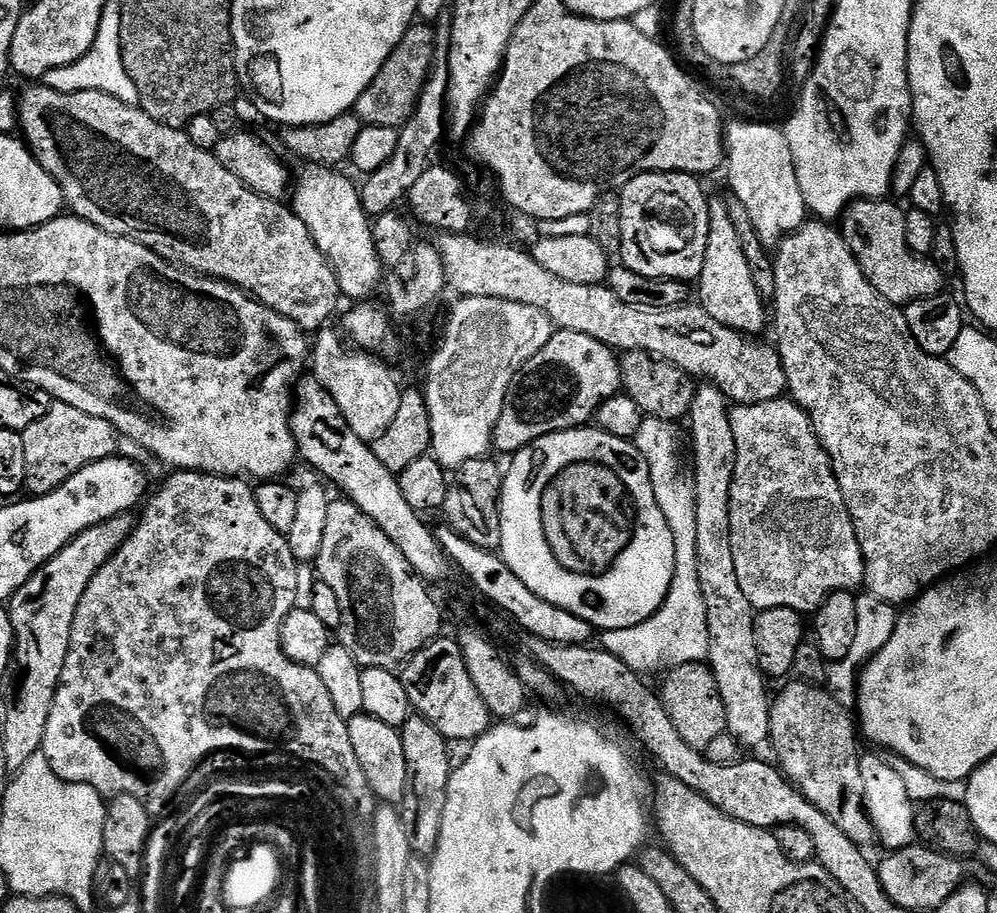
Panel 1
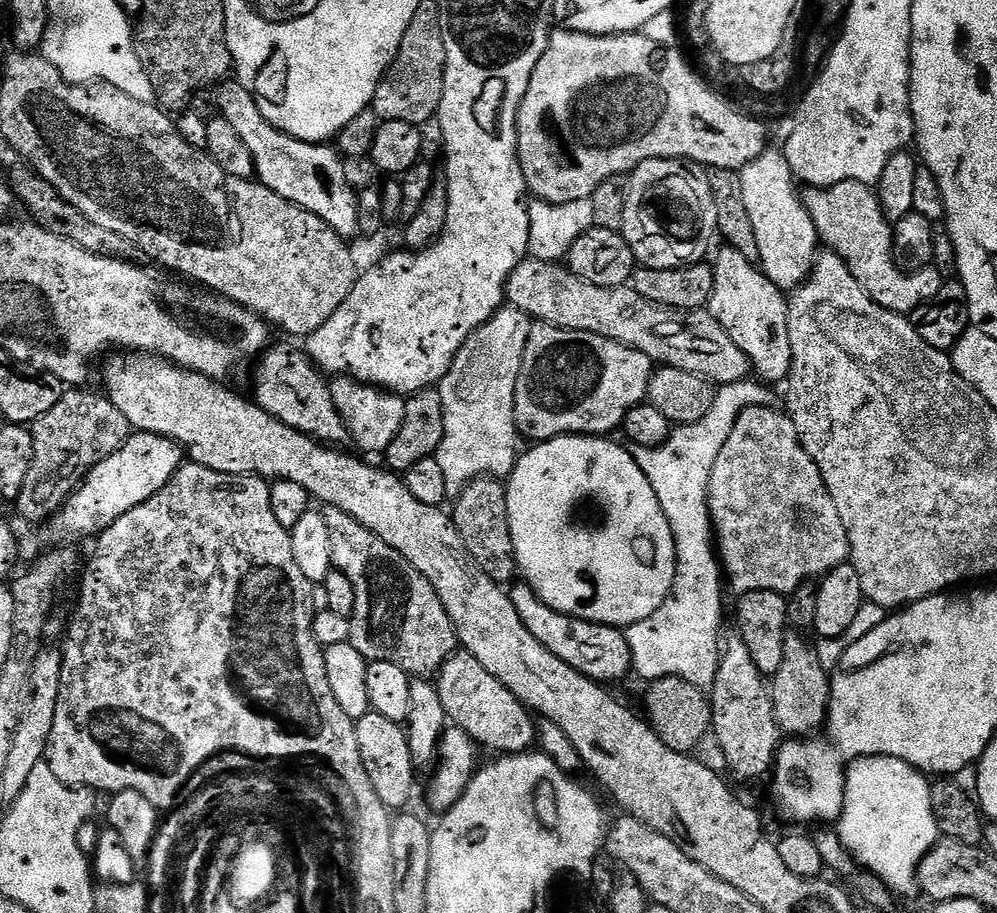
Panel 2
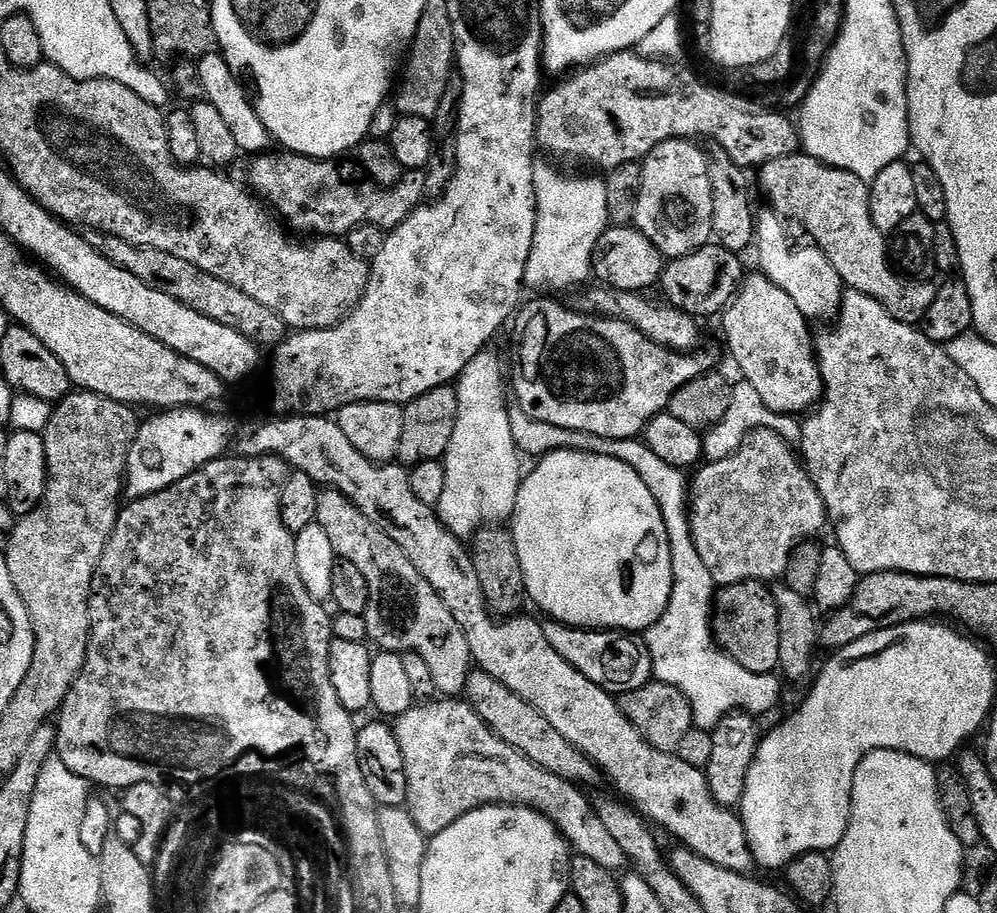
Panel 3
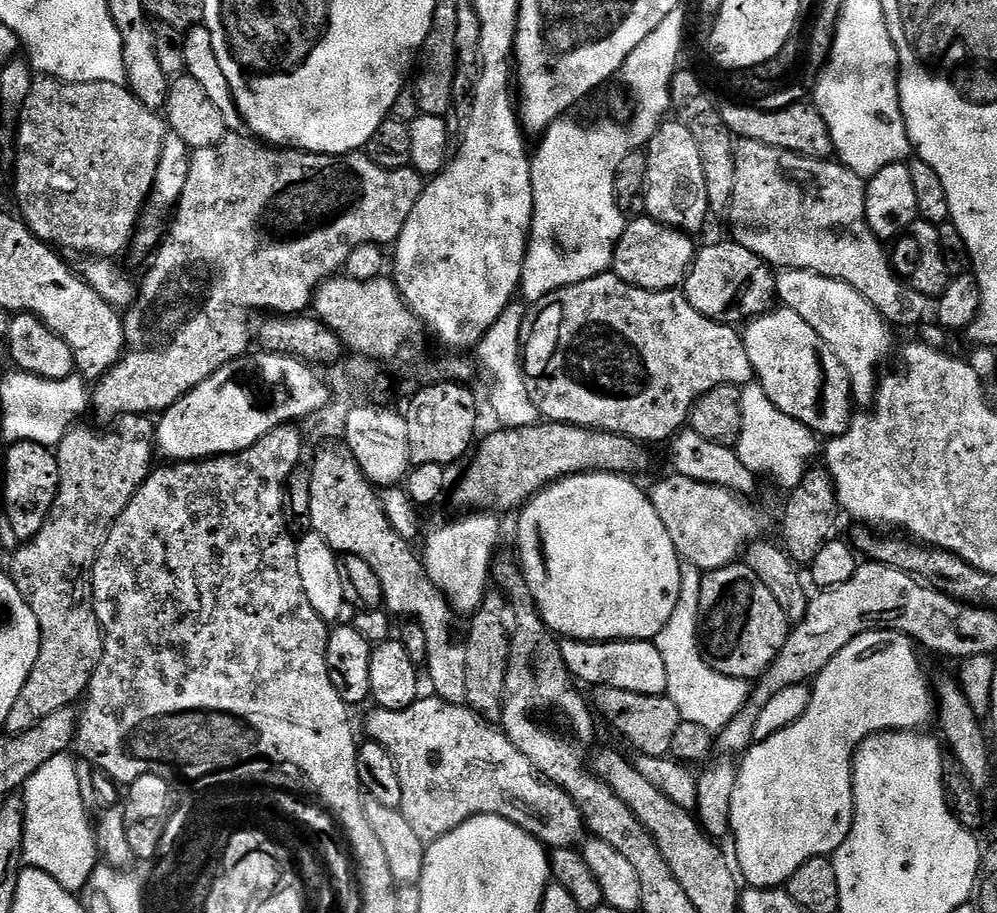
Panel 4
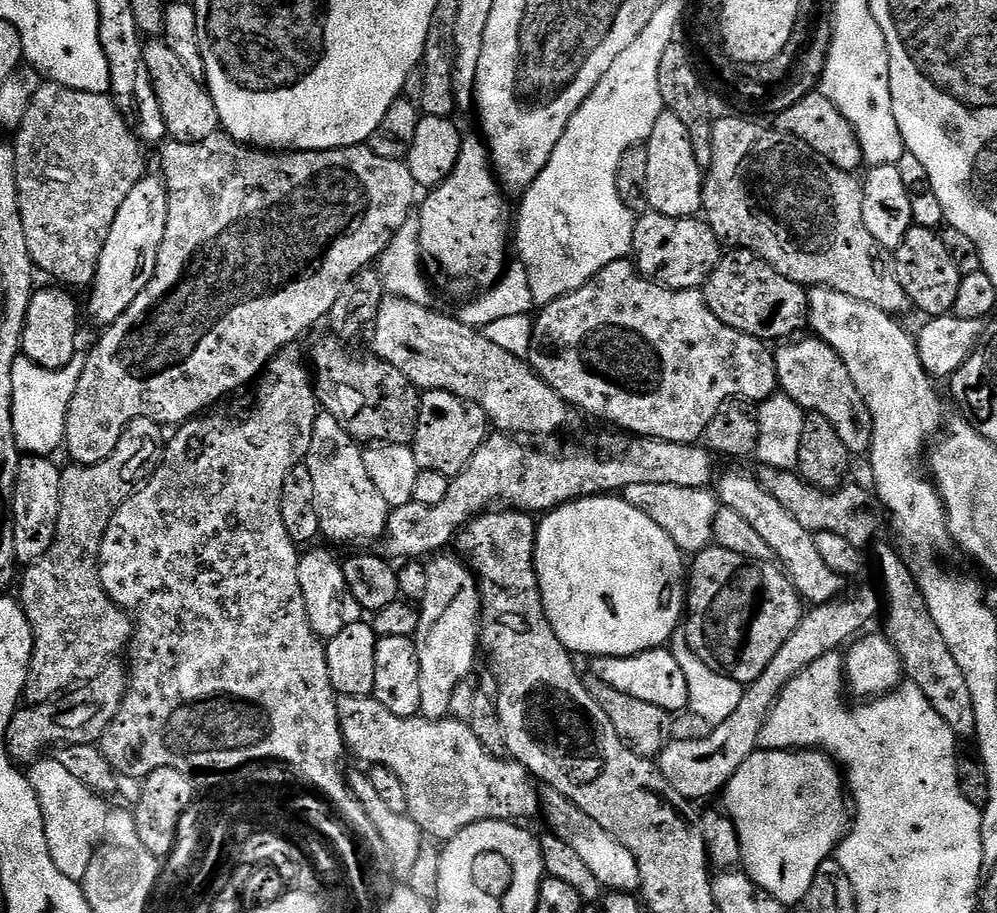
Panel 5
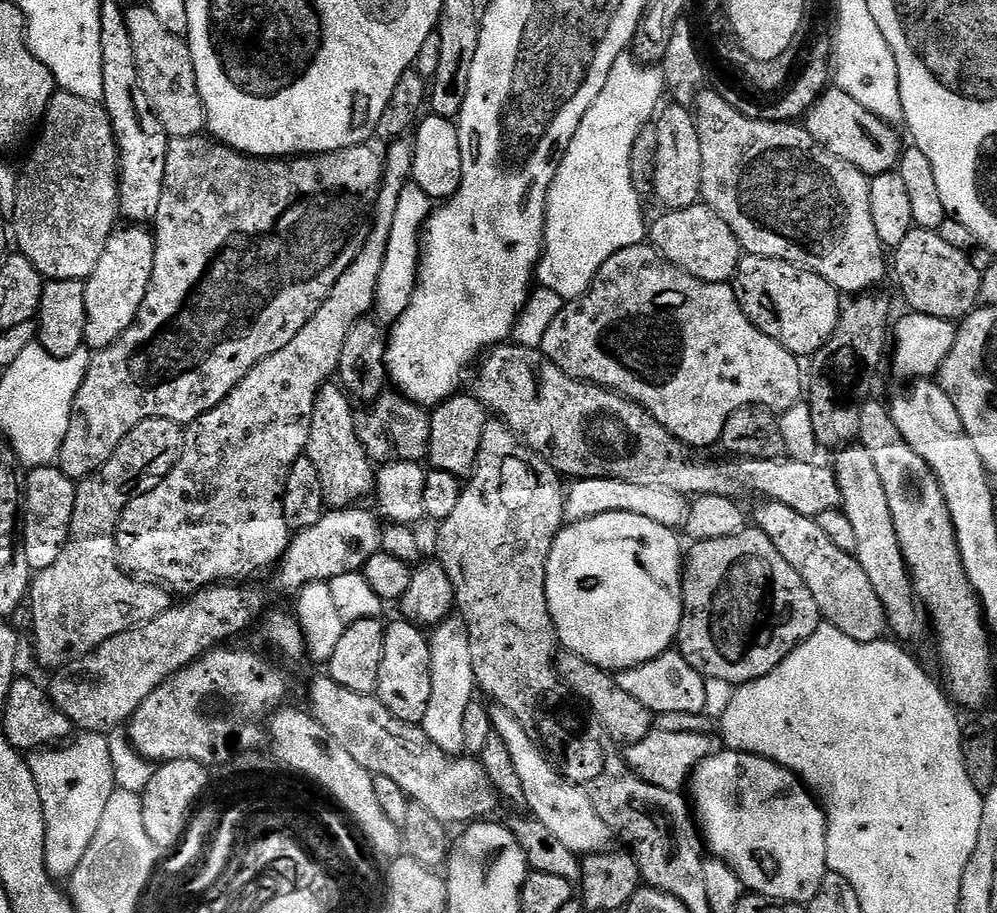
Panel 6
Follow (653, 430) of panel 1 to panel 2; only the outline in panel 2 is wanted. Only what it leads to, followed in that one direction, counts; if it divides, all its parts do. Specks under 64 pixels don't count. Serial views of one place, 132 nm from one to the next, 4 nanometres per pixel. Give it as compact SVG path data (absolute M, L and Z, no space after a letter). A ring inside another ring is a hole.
M752 378L734 384L721 384L716 388L716 401L714 406L710 406L706 418L698 418L698 422L693 424L673 427L668 433L668 440L662 442L660 448L631 445L630 451L634 462L638 462L642 474L646 474L650 486L654 486L654 494L658 494L658 502L662 502L662 514L666 514L666 522L670 522L670 534L674 534L676 551L676 573L670 594L664 599L662 606L654 610L654 614L650 614L650 618L642 618L642 622L634 622L626 628L632 666L635 675L640 675L644 682L673 676L682 678L699 688L711 689L720 665L722 647L720 623L724 620L726 588L722 583L722 565L714 543L712 515L708 510L710 474L714 470L714 462L718 462L718 454L722 454L722 446L726 446L726 438L734 434L734 426L743 412L751 408L779 409L781 404L781 393L779 396L767 383L757 382Z

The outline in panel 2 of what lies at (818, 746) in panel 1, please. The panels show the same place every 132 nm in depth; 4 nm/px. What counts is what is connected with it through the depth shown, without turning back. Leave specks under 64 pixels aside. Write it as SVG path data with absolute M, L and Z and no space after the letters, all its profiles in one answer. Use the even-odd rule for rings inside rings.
M789 634L784 637L782 646L782 666L771 677L770 691L776 715L776 725L788 738L808 738L825 727L828 718L828 699L830 698L830 674L818 662L815 647L803 640L803 635Z

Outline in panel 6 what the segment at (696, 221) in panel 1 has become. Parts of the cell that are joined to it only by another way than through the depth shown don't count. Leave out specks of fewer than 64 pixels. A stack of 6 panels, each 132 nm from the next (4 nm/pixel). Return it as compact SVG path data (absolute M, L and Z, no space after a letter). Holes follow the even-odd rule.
M675 102L659 109L654 120L658 134L658 152L652 179L652 192L665 205L665 209L694 206L700 199L702 182L702 146L698 146L696 117L685 105Z

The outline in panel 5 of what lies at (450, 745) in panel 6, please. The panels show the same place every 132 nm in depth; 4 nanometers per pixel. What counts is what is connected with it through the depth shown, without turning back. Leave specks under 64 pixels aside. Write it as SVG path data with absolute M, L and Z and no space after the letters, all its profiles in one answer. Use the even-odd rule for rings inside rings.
M437 554L427 561L426 592L419 601L420 621L414 635L418 650L418 690L422 694L420 715L425 720L443 720L450 713L450 698L463 680L473 674L476 652L480 648L480 590L476 587L476 575L459 555Z

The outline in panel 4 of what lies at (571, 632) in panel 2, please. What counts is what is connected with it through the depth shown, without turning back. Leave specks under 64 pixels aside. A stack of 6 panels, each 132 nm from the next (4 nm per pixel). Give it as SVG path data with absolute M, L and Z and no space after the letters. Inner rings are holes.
M564 638L559 641L559 646L564 665L581 685L588 684L587 686L592 688L614 686L614 690L630 690L634 694L650 694L651 696L663 696L668 691L666 666L662 663L662 654L658 654L653 641Z

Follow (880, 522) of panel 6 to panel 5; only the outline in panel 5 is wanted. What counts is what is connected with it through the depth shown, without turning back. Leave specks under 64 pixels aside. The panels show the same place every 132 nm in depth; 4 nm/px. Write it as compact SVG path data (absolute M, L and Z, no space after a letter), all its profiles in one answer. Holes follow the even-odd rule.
M888 544L877 550L876 560L880 563L880 584L884 587L882 635L894 646L903 675L914 686L918 686L918 690L922 690L926 698L930 698L930 706L938 710L938 715L945 720L946 726L950 726L956 737L975 737L974 706L970 690L966 686L966 677L962 675L962 669L954 659L954 654L950 654L950 646L946 646L934 618L930 618L930 610L922 598L919 586L916 585L916 575L912 573L909 561L904 561Z

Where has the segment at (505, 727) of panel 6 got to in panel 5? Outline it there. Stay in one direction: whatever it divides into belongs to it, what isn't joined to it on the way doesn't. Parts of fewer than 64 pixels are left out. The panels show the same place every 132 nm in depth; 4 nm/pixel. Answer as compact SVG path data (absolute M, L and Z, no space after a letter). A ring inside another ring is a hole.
M548 790L542 796L542 816L548 819L551 835L562 838L575 850L582 862L589 870L594 873L594 878L598 878L601 889L611 890L614 892L631 892L635 893L640 886L640 875L638 874L638 862L634 862L634 854L622 846L590 814L582 814L574 802L570 802L562 794L553 790Z

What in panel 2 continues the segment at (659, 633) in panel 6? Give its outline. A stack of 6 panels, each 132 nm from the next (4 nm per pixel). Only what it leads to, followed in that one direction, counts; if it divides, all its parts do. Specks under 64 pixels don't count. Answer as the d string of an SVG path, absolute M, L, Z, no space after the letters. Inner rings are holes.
M556 436L529 447L532 449L517 459L512 475L506 480L510 534L514 538L516 563L523 579L536 591L538 598L546 602L546 606L579 620L589 620L591 624L627 626L642 622L642 618L650 618L650 614L654 614L654 610L658 610L670 594L676 573L674 534L670 534L670 522L666 522L666 514L662 514L662 502L658 502L654 486L650 486L650 481L646 474L642 474L638 462L634 462L631 451L621 444L615 444L612 438L598 436Z

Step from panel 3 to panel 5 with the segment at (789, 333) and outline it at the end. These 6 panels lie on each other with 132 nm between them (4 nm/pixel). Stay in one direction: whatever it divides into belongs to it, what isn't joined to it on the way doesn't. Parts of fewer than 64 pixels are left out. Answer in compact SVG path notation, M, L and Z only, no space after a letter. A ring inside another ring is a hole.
M804 338L781 343L777 347L780 349L775 349L776 383L779 391L798 402L798 406L804 409L805 413L818 415L828 422L852 454L867 453L872 447L872 419L870 410L866 410L866 402L862 402L862 394L858 394L858 386L854 386L854 378L850 378L850 370L846 370L839 354L826 341L819 338L800 339Z

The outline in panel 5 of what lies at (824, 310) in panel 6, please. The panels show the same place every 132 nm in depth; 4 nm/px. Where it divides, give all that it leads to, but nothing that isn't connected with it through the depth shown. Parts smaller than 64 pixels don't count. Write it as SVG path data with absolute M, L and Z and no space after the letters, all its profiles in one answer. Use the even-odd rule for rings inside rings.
M732 250L729 253L729 256L728 253L721 255L718 266L702 285L704 301L710 306L713 314L722 322L726 322L726 326L765 342L784 342L803 333L800 331L808 324L808 292L805 285L790 282L790 278L778 274L778 270L774 270L753 252Z

